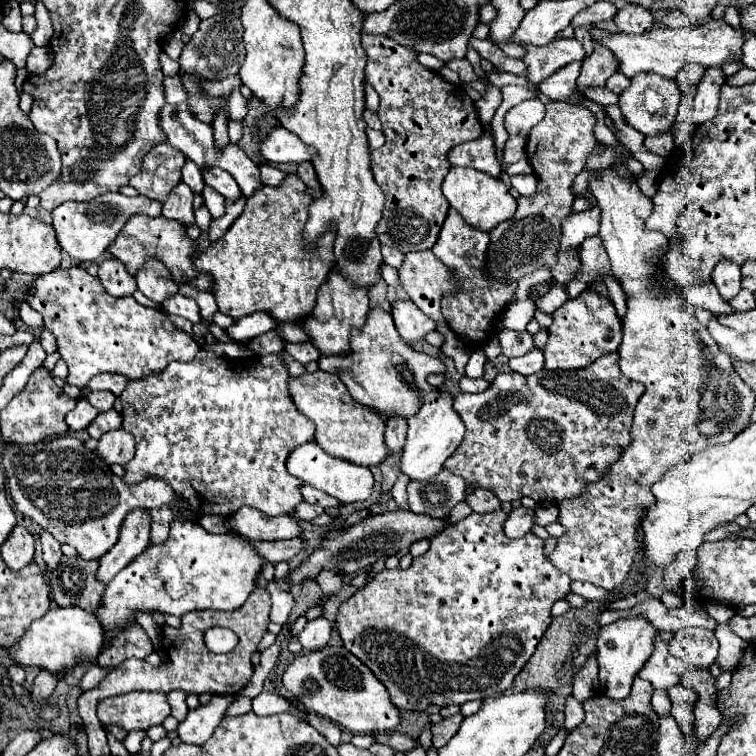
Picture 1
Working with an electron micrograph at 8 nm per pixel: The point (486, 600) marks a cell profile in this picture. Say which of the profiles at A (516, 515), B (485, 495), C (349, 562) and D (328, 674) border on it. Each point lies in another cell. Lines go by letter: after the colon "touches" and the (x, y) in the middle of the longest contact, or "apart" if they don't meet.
A: touches (507, 535)
B: touches (487, 511)
C: touches (439, 533)
D: touches (374, 675)

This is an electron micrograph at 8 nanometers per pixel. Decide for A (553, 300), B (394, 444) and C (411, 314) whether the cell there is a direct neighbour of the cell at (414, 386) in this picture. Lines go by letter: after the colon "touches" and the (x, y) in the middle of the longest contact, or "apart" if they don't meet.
A: apart
B: touches (397, 416)
C: touches (396, 329)

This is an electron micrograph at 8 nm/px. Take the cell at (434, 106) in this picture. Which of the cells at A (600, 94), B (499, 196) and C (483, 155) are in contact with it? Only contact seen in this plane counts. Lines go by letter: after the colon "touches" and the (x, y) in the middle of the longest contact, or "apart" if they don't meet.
A: apart
B: touches (441, 189)
C: touches (458, 144)

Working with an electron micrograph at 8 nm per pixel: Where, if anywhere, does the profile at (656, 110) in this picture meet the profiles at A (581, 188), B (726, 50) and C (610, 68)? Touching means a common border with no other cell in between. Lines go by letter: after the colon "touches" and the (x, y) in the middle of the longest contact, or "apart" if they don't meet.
A: apart
B: touches (653, 73)
C: apart

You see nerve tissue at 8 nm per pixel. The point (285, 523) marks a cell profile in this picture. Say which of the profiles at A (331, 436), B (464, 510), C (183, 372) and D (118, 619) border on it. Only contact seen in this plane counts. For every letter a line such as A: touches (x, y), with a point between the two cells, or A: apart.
A: apart
B: apart
C: touches (260, 511)
D: touches (239, 534)

